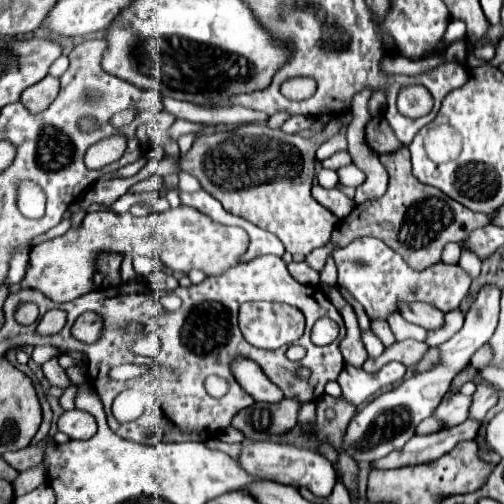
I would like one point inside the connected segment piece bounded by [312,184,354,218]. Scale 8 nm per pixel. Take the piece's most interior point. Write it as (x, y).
(335, 200)

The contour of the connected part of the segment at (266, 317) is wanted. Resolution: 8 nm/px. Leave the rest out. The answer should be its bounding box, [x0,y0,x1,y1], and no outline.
[240,302,304,350]

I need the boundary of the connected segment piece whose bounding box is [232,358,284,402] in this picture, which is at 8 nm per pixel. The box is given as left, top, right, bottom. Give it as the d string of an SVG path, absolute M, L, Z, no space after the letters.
M234 360L234 368L232 368L238 384L254 398L254 402L278 402L282 400L282 390L278 386L274 386L266 374L262 372L262 368L258 368L252 360Z

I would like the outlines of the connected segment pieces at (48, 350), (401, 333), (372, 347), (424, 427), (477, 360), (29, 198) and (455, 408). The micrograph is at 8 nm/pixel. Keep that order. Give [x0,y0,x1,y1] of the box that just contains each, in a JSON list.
[[32,346,62,364],[388,314,428,342],[362,332,384,358],[416,416,444,434],[472,344,492,370],[18,182,44,220],[436,394,472,426]]

